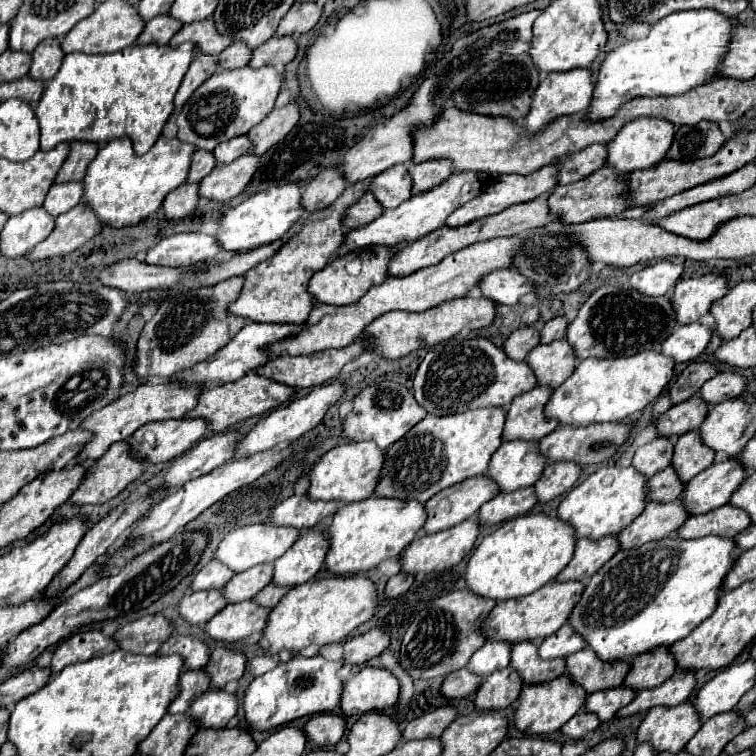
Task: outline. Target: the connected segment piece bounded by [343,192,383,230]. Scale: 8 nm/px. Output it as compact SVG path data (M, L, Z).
M367 192L357 204L351 206L351 210L347 210L343 224L349 230L353 230L353 228L359 228L359 226L373 222L375 218L381 216L381 212L383 212L383 206L377 202L377 198L371 192Z

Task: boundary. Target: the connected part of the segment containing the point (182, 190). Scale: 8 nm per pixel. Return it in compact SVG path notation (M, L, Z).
M181 184L173 192L169 192L161 204L163 214L167 220L183 220L187 218L197 206L197 186L199 184Z

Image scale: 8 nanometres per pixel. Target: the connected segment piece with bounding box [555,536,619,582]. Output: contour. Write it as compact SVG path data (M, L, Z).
M601 538L597 542L589 542L589 540L581 540L575 544L575 552L571 562L557 574L555 582L569 582L569 580L577 580L577 582L585 582L587 578L591 578L601 564L605 564L615 552L619 550L617 546L617 538Z

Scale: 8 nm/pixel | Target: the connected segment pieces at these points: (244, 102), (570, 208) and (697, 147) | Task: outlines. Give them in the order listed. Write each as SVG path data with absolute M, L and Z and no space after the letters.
M275 66L263 68L237 68L237 70L217 70L207 82L203 82L193 96L185 102L177 116L177 138L181 142L193 144L197 150L211 152L217 144L247 134L257 126L275 104L281 88L281 70Z
M605 166L597 172L593 172L589 178L583 178L579 182L565 184L565 186L559 184L549 194L547 204L549 204L549 210L559 216L559 222L579 224L579 222L589 222L589 220L597 220L597 218L613 218L613 214L623 212L627 208L625 200L621 198L623 192L625 192L625 178L617 170Z
M699 122L697 126L681 126L675 134L675 140L673 140L673 146L669 148L667 158L679 160L679 162L709 158L723 144L725 144L725 138L719 126L713 122Z

